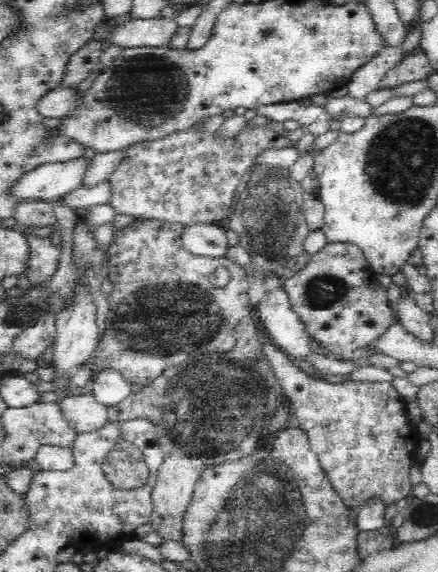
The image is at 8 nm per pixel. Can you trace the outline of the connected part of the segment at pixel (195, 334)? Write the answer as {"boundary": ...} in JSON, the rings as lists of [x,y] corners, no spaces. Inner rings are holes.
{"boundary":[[[136,219],[114,232],[108,248],[108,280],[114,288],[108,296],[109,312],[105,320],[105,334],[85,362],[93,365],[93,377],[106,370],[116,371],[131,385],[138,384],[142,388],[150,385],[155,377],[169,368],[184,362],[187,357],[207,352],[228,352],[235,347],[235,330],[239,322],[245,316],[255,314],[248,297],[247,273],[236,262],[191,254],[183,246],[182,232],[185,228],[188,226],[174,221]],[[217,268],[229,270],[229,284],[224,288],[215,288],[209,279]]]}

